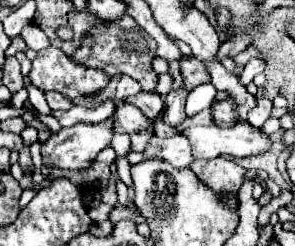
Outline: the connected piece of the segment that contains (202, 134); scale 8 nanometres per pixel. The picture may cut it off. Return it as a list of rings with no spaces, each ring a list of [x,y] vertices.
[[[236,124],[232,128],[190,126],[182,134],[192,144],[194,160],[218,156],[254,156],[270,146],[268,136],[250,124]]]

